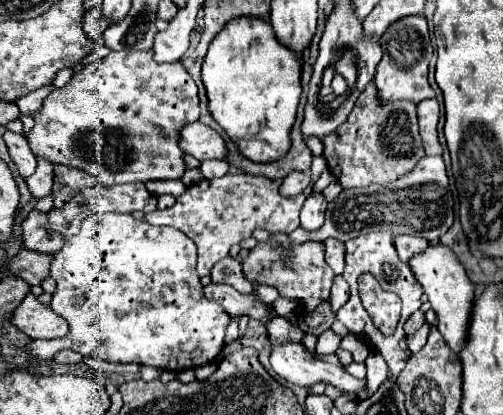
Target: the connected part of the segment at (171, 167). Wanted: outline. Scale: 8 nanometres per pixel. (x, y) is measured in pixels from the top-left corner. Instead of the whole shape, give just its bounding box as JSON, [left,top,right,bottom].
[28,51,200,185]

